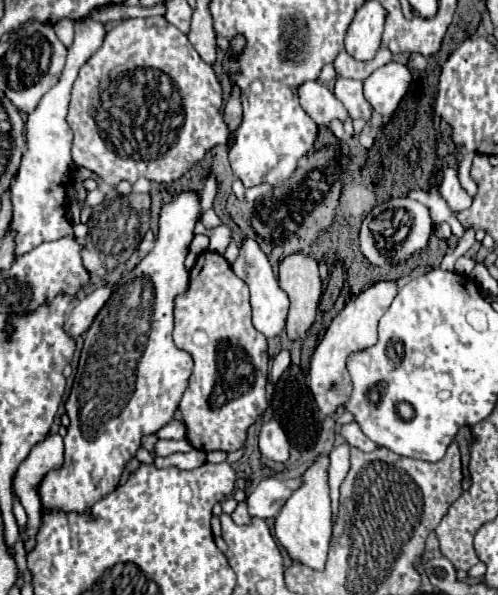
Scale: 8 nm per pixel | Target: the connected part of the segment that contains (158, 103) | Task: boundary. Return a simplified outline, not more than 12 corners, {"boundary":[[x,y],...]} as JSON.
{"boundary":[[164,16],[80,68],[72,162],[174,182],[228,142],[222,88]]}

